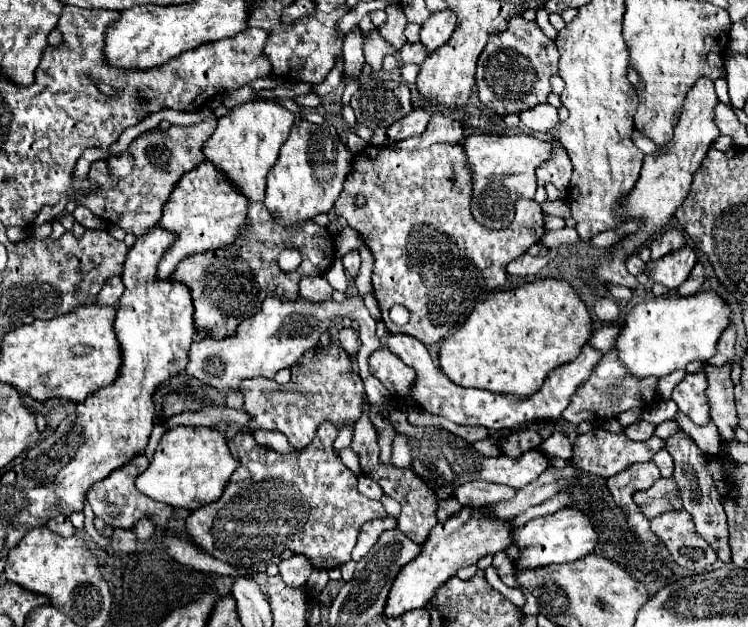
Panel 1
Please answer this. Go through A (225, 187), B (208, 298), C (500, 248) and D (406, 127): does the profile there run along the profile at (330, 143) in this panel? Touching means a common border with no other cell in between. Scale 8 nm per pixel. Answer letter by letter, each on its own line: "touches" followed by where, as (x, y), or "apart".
A: apart
B: touches (279, 221)
C: touches (343, 181)
D: apart

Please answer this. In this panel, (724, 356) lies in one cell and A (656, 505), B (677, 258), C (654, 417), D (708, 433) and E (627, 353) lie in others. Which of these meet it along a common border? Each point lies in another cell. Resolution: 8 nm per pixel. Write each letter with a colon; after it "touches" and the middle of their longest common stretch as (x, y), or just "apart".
A: apart
B: apart
C: apart
D: apart
E: touches (718, 342)

